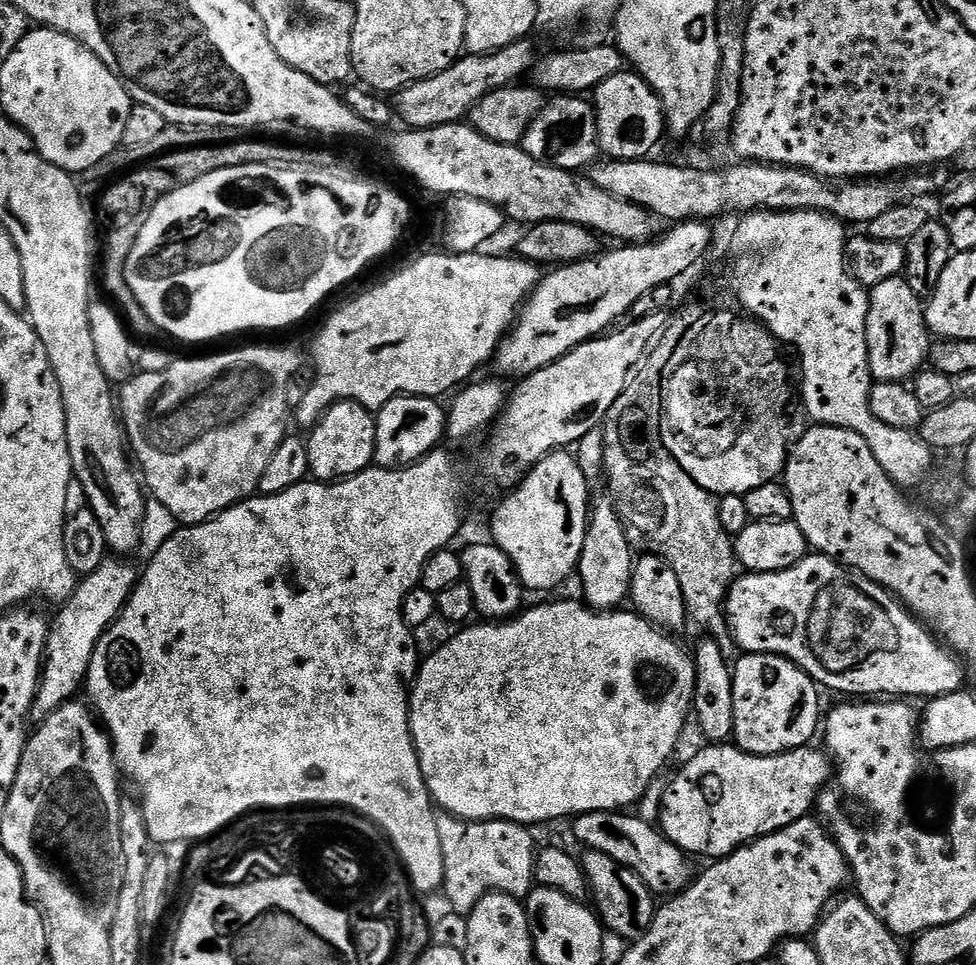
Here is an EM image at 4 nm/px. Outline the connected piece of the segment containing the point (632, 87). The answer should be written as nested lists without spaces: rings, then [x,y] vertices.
[[[625,70],[606,78],[594,89],[600,150],[613,161],[642,160],[653,155],[656,143],[666,136],[664,108],[650,85],[635,71]]]

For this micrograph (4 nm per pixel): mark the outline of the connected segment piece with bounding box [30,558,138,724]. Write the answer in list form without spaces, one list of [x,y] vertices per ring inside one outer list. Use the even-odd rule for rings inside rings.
[[[106,558],[98,570],[77,583],[71,596],[59,605],[60,613],[51,617],[44,663],[30,714],[33,723],[43,723],[50,713],[69,703],[75,697],[74,692],[79,688],[81,691],[88,675],[88,664],[102,634],[120,617],[138,583],[137,569],[132,569],[124,560],[127,559]]]

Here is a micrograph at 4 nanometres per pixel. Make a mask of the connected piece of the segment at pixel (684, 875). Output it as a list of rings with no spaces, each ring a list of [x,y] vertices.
[[[623,811],[615,812],[587,812],[584,816],[577,816],[571,821],[572,832],[585,849],[606,854],[614,862],[626,866],[653,894],[675,894],[684,891],[690,883],[686,854],[676,844],[671,844],[665,838],[659,827],[642,819],[639,814],[624,816]]]

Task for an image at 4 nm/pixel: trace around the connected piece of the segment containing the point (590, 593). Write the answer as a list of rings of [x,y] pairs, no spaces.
[[[603,498],[591,505],[588,517],[588,533],[582,546],[578,580],[584,587],[583,599],[589,608],[597,610],[612,610],[629,599],[628,587],[632,581],[632,565],[634,550],[628,545],[624,533],[624,523],[618,518],[616,507],[611,499]]]

